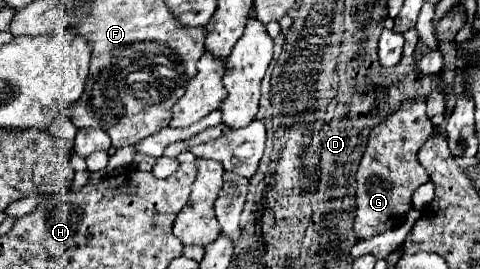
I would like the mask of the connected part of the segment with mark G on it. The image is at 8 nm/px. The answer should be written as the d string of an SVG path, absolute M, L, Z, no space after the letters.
M424 100L404 102L394 116L372 128L366 152L356 172L354 234L358 240L370 240L376 234L382 234L404 222L404 214L412 208L412 192L428 180L428 174L420 166L416 154L432 132L434 126L426 116Z

